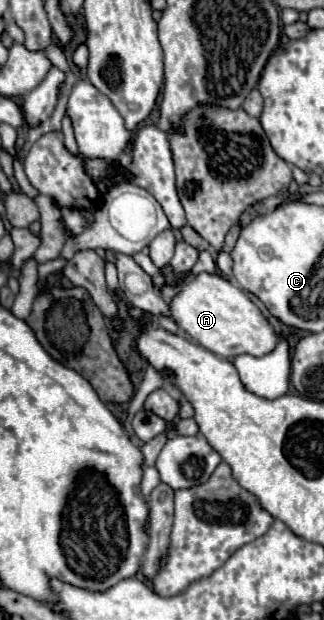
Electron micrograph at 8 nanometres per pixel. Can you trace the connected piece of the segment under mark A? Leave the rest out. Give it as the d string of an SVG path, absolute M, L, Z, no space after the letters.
M201 272L195 278L191 278L189 274L177 276L175 284L179 286L179 292L169 302L171 318L203 348L223 358L235 358L239 354L263 356L275 348L279 340L277 334L263 318L261 310L237 284L231 284L221 274L209 272Z

